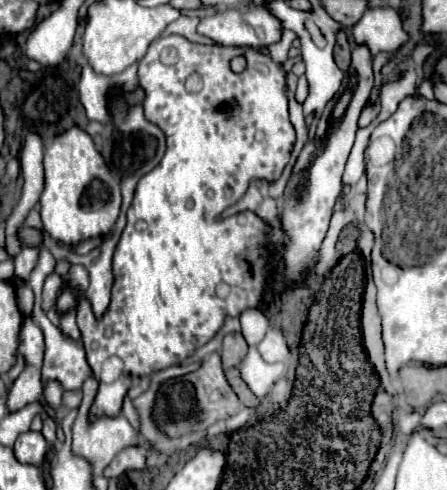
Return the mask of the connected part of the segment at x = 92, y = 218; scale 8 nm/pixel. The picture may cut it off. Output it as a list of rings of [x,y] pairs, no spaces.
[[[72,127],[44,149],[44,191],[40,205],[44,229],[64,245],[78,245],[80,241],[110,233],[120,213],[120,183],[86,131]]]

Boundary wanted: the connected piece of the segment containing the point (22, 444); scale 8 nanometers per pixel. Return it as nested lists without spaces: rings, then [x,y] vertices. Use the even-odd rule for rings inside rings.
[[[36,431],[22,433],[16,439],[16,445],[14,445],[16,459],[20,463],[28,463],[28,465],[40,465],[42,459],[44,459],[46,449],[48,447],[46,447],[46,441],[44,441],[42,433],[36,433]]]

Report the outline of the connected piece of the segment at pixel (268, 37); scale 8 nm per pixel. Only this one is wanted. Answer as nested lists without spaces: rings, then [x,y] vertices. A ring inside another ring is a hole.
[[[250,5],[248,11],[226,9],[206,15],[198,33],[210,37],[220,45],[246,45],[246,47],[266,47],[280,39],[280,21],[266,9]]]

